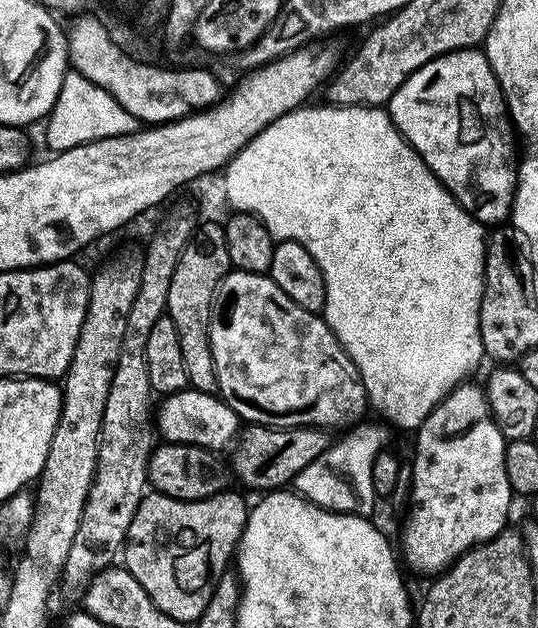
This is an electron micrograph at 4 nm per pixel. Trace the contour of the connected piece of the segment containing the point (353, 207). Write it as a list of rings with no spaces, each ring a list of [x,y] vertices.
[[[302,105],[295,111],[289,111],[283,117],[279,117],[271,125],[267,125],[260,133],[253,138],[246,147],[234,155],[229,160],[227,166],[224,168],[223,174],[227,183],[227,199],[228,206],[237,213],[252,213],[260,219],[261,224],[269,231],[269,234],[273,236],[274,240],[280,241],[283,239],[290,239],[295,241],[299,245],[303,245],[303,249],[307,249],[307,253],[311,253],[311,257],[315,257],[315,261],[319,265],[319,269],[323,273],[323,281],[325,282],[325,309],[323,312],[323,318],[326,323],[333,331],[333,335],[337,338],[341,347],[344,351],[349,354],[351,361],[355,365],[355,369],[361,374],[361,380],[365,386],[365,398],[368,406],[373,407],[378,411],[380,418],[384,420],[386,424],[392,425],[394,428],[402,427],[403,430],[412,432],[414,429],[420,427],[423,422],[435,408],[441,404],[442,399],[446,395],[451,394],[456,387],[460,387],[462,383],[466,382],[470,378],[469,374],[480,365],[481,359],[485,355],[485,350],[481,344],[481,334],[479,333],[479,309],[481,308],[481,298],[483,297],[483,289],[485,288],[485,248],[487,246],[487,231],[483,224],[473,216],[472,211],[465,211],[462,209],[460,203],[452,195],[447,188],[437,180],[437,174],[428,167],[423,161],[423,157],[419,154],[415,148],[408,143],[404,135],[397,130],[393,125],[392,118],[388,110],[382,109],[381,107],[339,107],[336,105],[324,105],[325,107],[309,107],[310,105]]]

